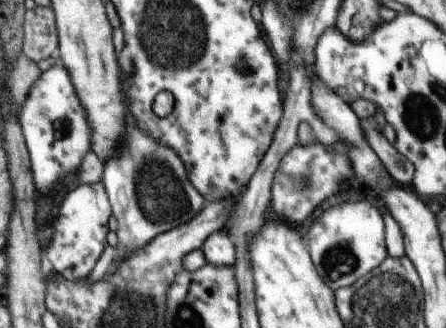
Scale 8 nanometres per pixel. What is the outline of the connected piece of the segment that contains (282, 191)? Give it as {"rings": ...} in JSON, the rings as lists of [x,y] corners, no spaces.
{"rings":[[[315,141],[303,146],[299,142],[281,159],[272,181],[270,195],[271,215],[284,219],[291,225],[301,225],[311,211],[325,201],[329,195],[337,193],[341,179],[347,179],[355,173],[347,153],[343,155],[327,150],[323,142]]]}

